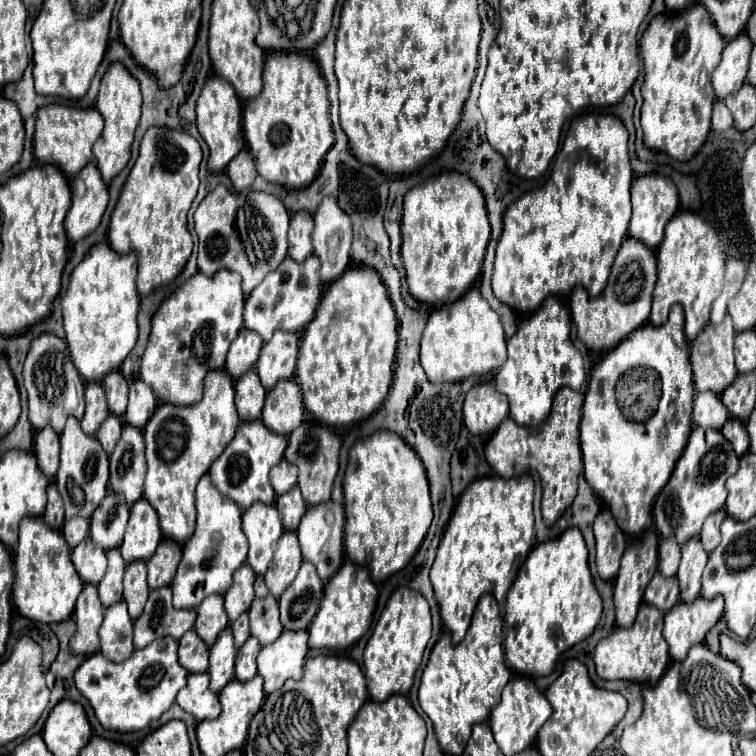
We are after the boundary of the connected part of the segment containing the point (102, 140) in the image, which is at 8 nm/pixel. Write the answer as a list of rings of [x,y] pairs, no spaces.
[[[120,62],[110,64],[108,72],[102,78],[100,92],[98,92],[98,98],[96,98],[96,108],[98,108],[98,112],[104,118],[104,132],[102,132],[102,136],[94,144],[96,166],[100,168],[102,180],[106,184],[110,184],[110,180],[130,160],[134,132],[136,132],[138,120],[140,120],[140,106],[142,106],[142,96],[140,96],[140,84],[138,84],[138,80]]]

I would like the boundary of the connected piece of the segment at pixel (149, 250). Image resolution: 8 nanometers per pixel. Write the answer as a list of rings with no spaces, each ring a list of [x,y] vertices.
[[[150,128],[144,134],[140,156],[122,188],[108,228],[108,244],[116,252],[134,252],[138,256],[140,296],[170,284],[192,254],[192,236],[186,226],[186,214],[198,192],[200,162],[202,148],[188,132]]]

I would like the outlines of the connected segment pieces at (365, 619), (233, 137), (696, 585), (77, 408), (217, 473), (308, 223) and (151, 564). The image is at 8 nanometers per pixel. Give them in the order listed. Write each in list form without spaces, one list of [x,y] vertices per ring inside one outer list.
[[[344,562],[340,572],[336,572],[336,576],[332,576],[332,580],[324,588],[324,598],[320,602],[320,610],[308,630],[310,648],[342,650],[342,648],[356,644],[370,628],[376,598],[378,598],[378,590],[370,578],[368,568],[360,568],[354,562]]]
[[[210,76],[202,88],[202,94],[196,104],[196,122],[198,132],[202,134],[204,142],[210,148],[208,156],[208,170],[212,174],[218,174],[226,170],[228,162],[244,148],[244,134],[242,134],[242,104],[236,98],[236,92],[232,84],[222,80],[220,76]]]
[[[692,538],[682,546],[682,560],[678,568],[678,584],[680,584],[680,600],[692,602],[700,596],[700,578],[706,568],[708,554],[700,544],[700,538]]]
[[[52,334],[38,336],[24,362],[24,386],[28,390],[30,404],[30,422],[34,430],[44,426],[52,426],[56,434],[64,430],[68,416],[76,416],[78,420],[84,414],[84,380],[78,372],[74,372],[74,364],[70,360],[68,346],[62,338]]]
[[[260,420],[242,422],[238,426],[234,440],[226,446],[224,454],[220,458],[216,458],[214,464],[210,466],[208,474],[212,478],[212,484],[216,484],[216,488],[220,488],[220,492],[224,492],[224,496],[232,498],[244,510],[250,508],[254,502],[272,504],[276,494],[270,484],[268,472],[272,466],[276,466],[284,458],[286,444],[288,444],[288,440],[284,436],[276,436],[276,432],[268,432],[268,428],[264,428],[264,424],[260,424]]]
[[[296,212],[290,216],[290,248],[288,256],[296,262],[306,260],[312,254],[312,230],[314,218],[308,212]]]
[[[164,538],[154,556],[146,562],[148,566],[148,586],[154,590],[154,588],[160,588],[160,586],[170,586],[172,582],[172,576],[176,574],[176,568],[178,568],[178,562],[180,562],[180,546],[174,542],[174,540],[168,540]]]

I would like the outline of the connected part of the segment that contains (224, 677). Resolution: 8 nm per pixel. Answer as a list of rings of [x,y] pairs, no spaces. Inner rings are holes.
[[[226,628],[216,644],[210,648],[210,688],[218,694],[232,678],[234,678],[234,658],[236,658],[236,644],[232,630]]]

